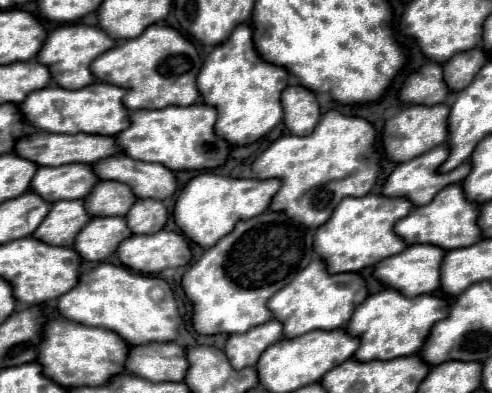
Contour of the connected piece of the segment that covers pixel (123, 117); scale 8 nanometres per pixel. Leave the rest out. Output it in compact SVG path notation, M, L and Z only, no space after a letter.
M92 82L86 88L66 90L58 84L48 84L42 90L30 92L24 102L18 104L22 112L26 112L26 120L34 124L34 128L44 132L60 132L60 134L98 134L98 136L116 136L126 128L128 110L122 106L122 88L114 88L114 84Z

